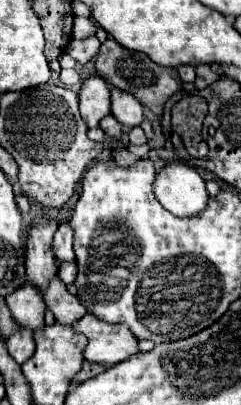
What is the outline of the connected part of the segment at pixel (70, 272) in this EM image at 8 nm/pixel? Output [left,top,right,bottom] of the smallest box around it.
[58,262,76,286]

